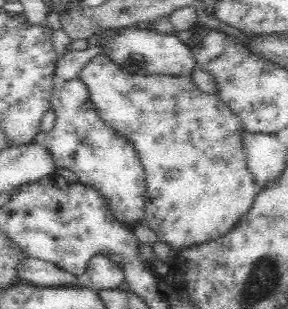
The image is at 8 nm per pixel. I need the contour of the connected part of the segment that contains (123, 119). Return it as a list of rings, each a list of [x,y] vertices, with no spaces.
[[[99,54],[97,57],[89,60],[89,63],[84,65],[84,68],[80,71],[79,78],[89,90],[90,102],[97,110],[99,117],[105,122],[105,125],[109,126],[117,132],[117,135],[129,139],[129,143],[133,143],[137,156],[141,159],[141,166],[146,176],[146,191],[145,193],[145,210],[146,210],[146,223],[144,229],[151,229],[156,233],[157,241],[161,243],[167,243],[174,250],[179,251],[187,249],[193,245],[207,245],[208,242],[214,239],[219,239],[222,235],[229,233],[237,223],[240,223],[241,217],[247,215],[249,209],[251,209],[255,196],[260,193],[260,189],[257,188],[253,175],[250,173],[246,156],[243,148],[242,135],[245,131],[241,125],[239,118],[231,110],[225,102],[221,101],[219,95],[213,95],[212,93],[205,93],[201,91],[191,76],[172,76],[172,75],[143,75],[137,72],[128,72],[117,67],[117,64],[113,62],[107,54]]]

